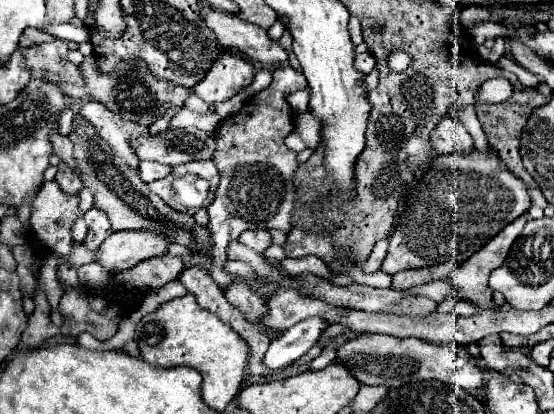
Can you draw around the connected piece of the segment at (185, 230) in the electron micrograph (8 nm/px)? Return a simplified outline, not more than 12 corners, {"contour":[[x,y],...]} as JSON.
{"contour":[[74,115],[80,179],[114,231],[148,229],[204,255],[210,231],[174,211]]}

